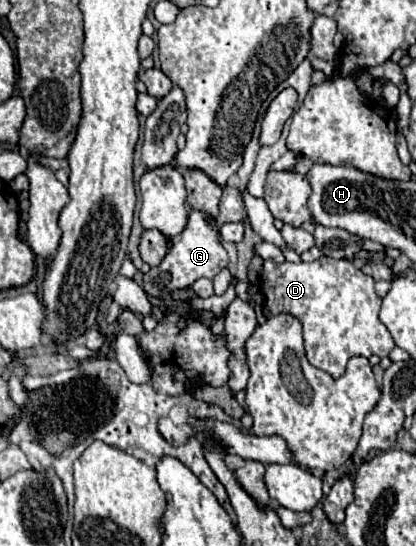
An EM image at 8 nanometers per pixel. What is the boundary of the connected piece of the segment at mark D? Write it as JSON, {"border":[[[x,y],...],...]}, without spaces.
{"border":[[[321,257],[311,263],[277,263],[265,259],[261,291],[271,315],[291,313],[303,325],[303,345],[313,367],[339,379],[351,357],[387,357],[395,347],[391,333],[379,321],[381,297],[375,293],[373,277],[365,275],[351,261]]]}

